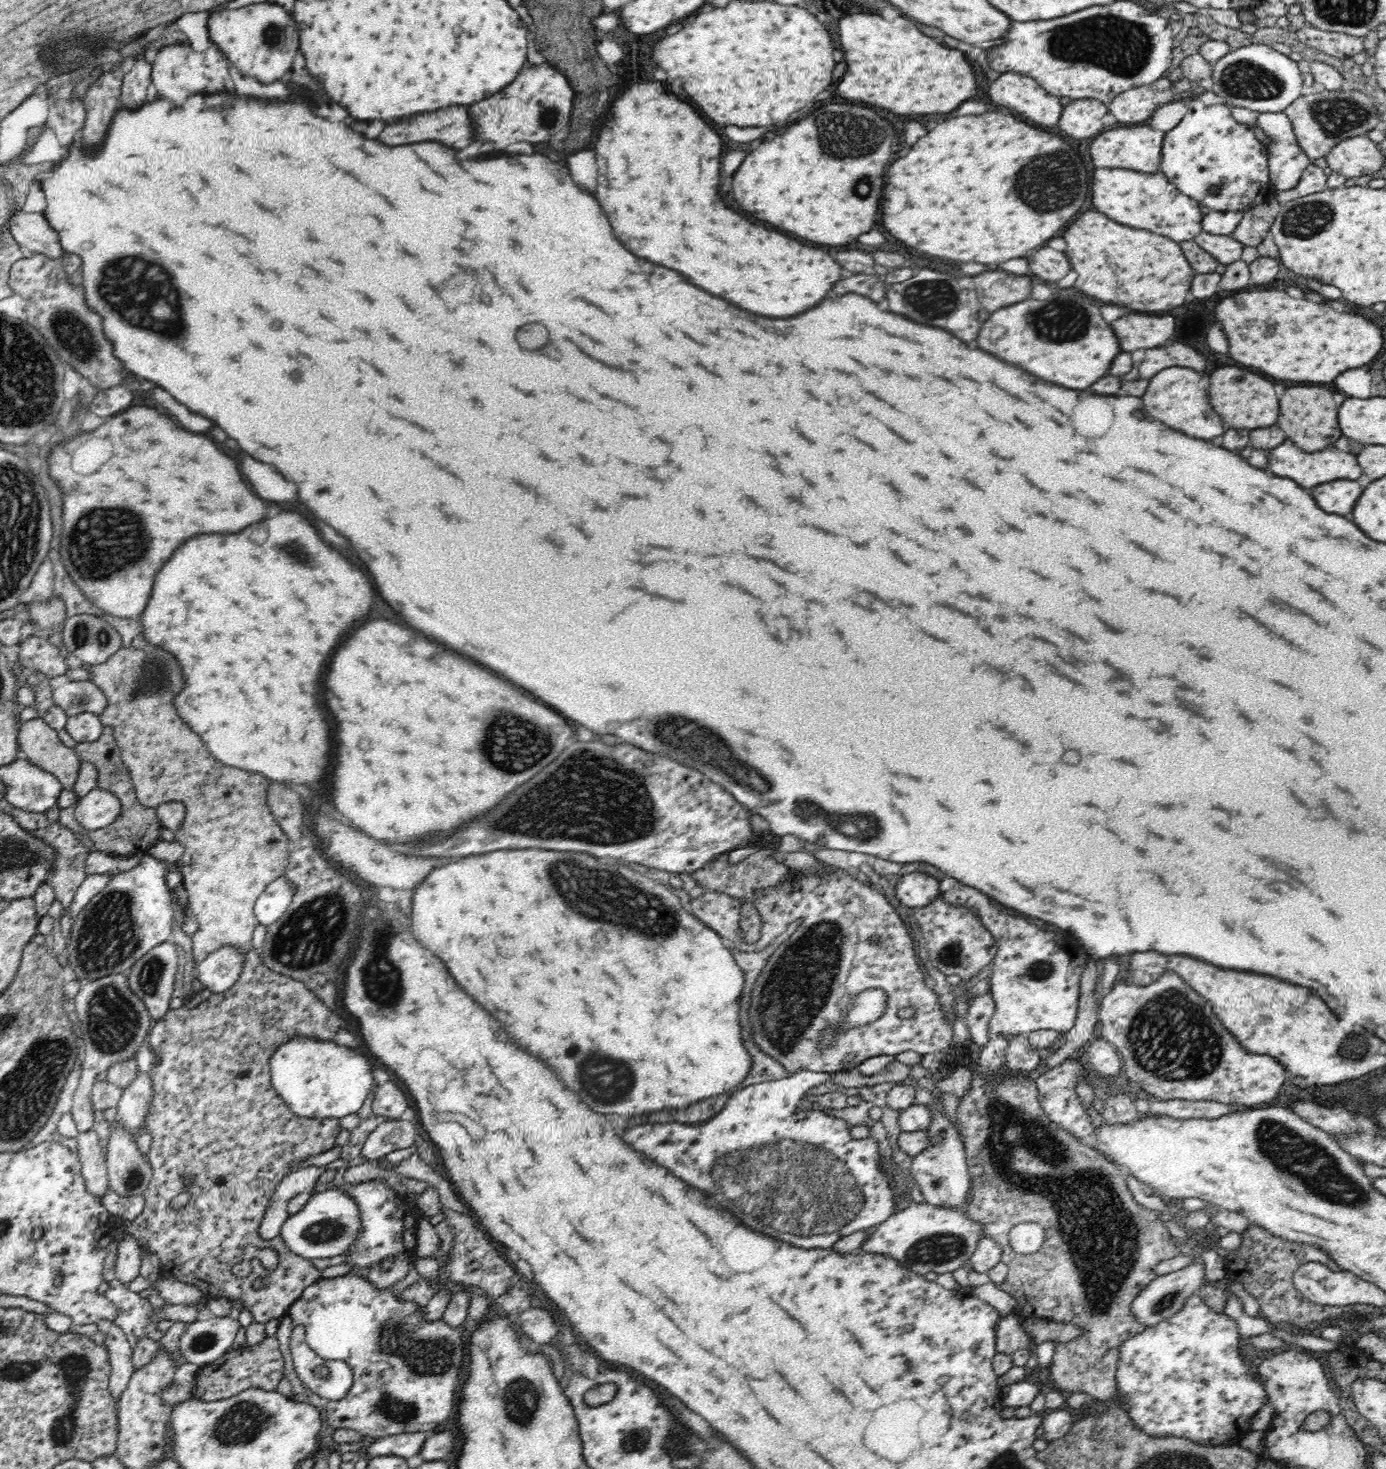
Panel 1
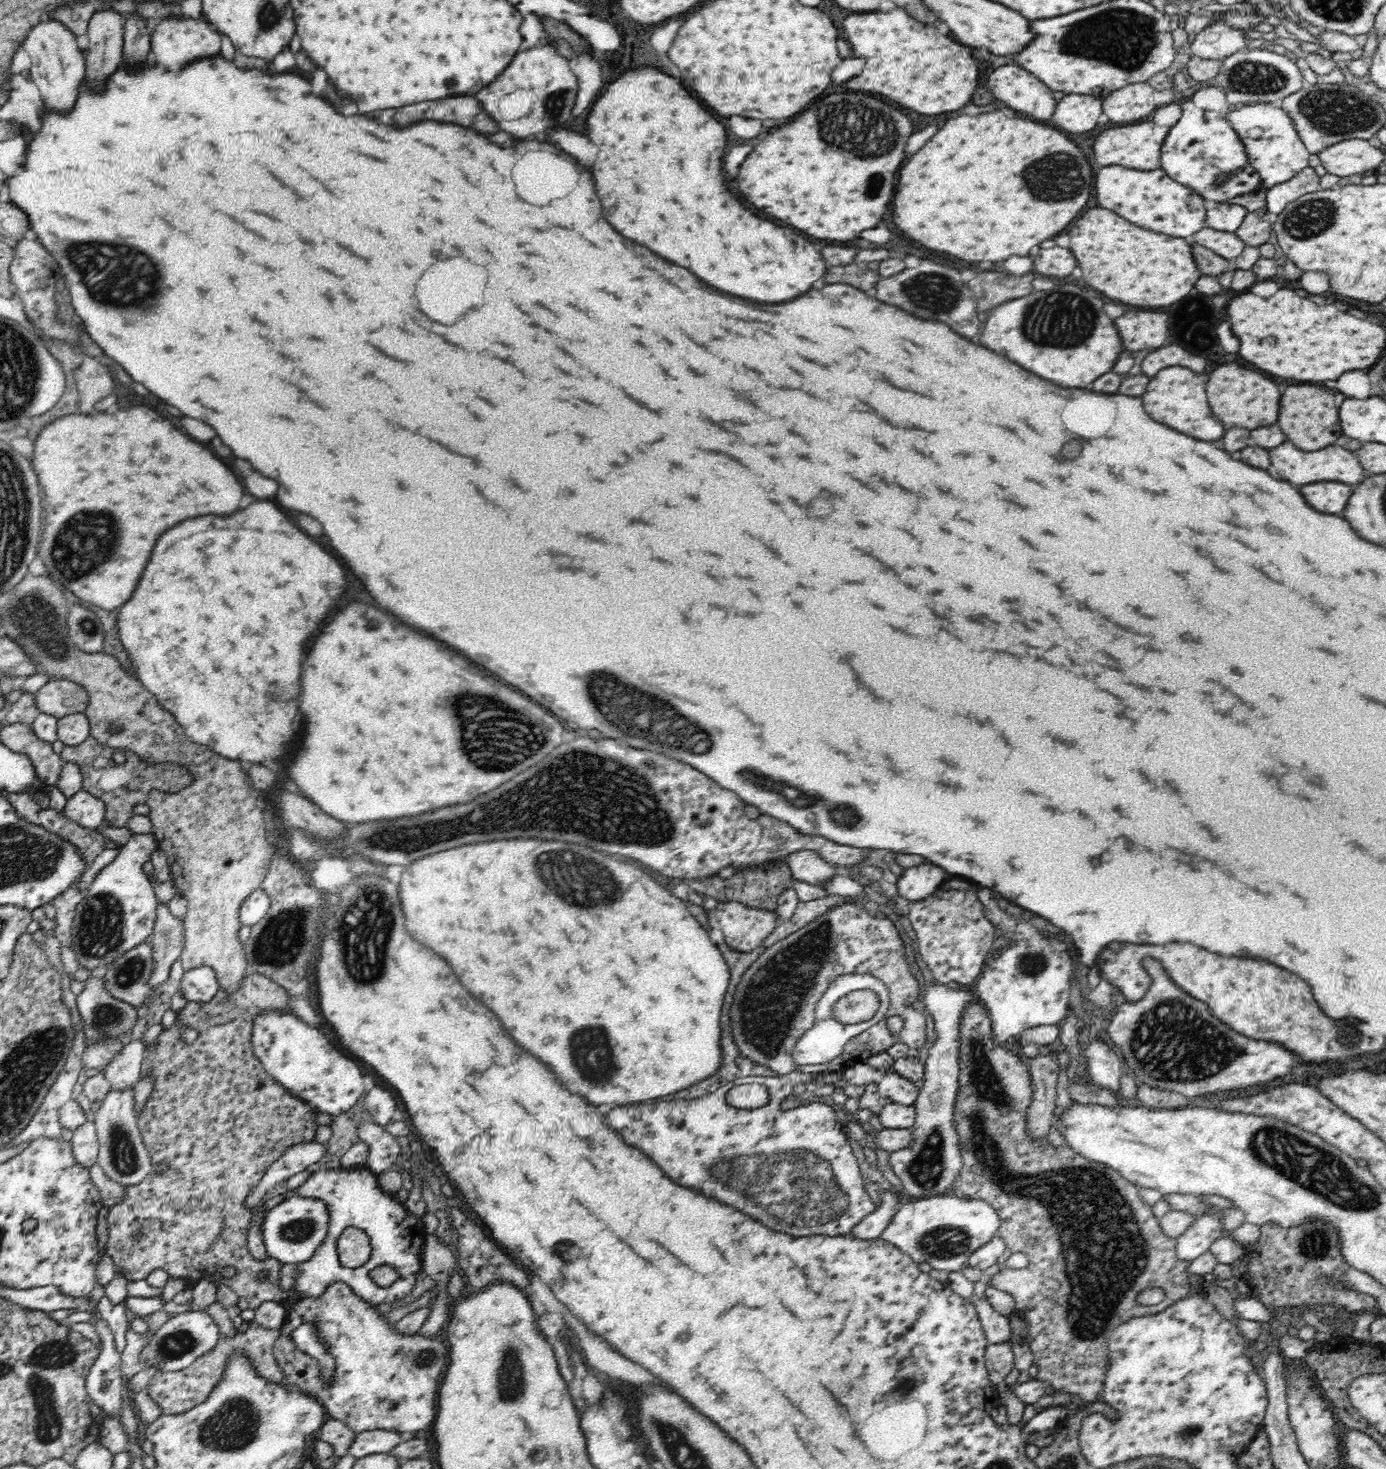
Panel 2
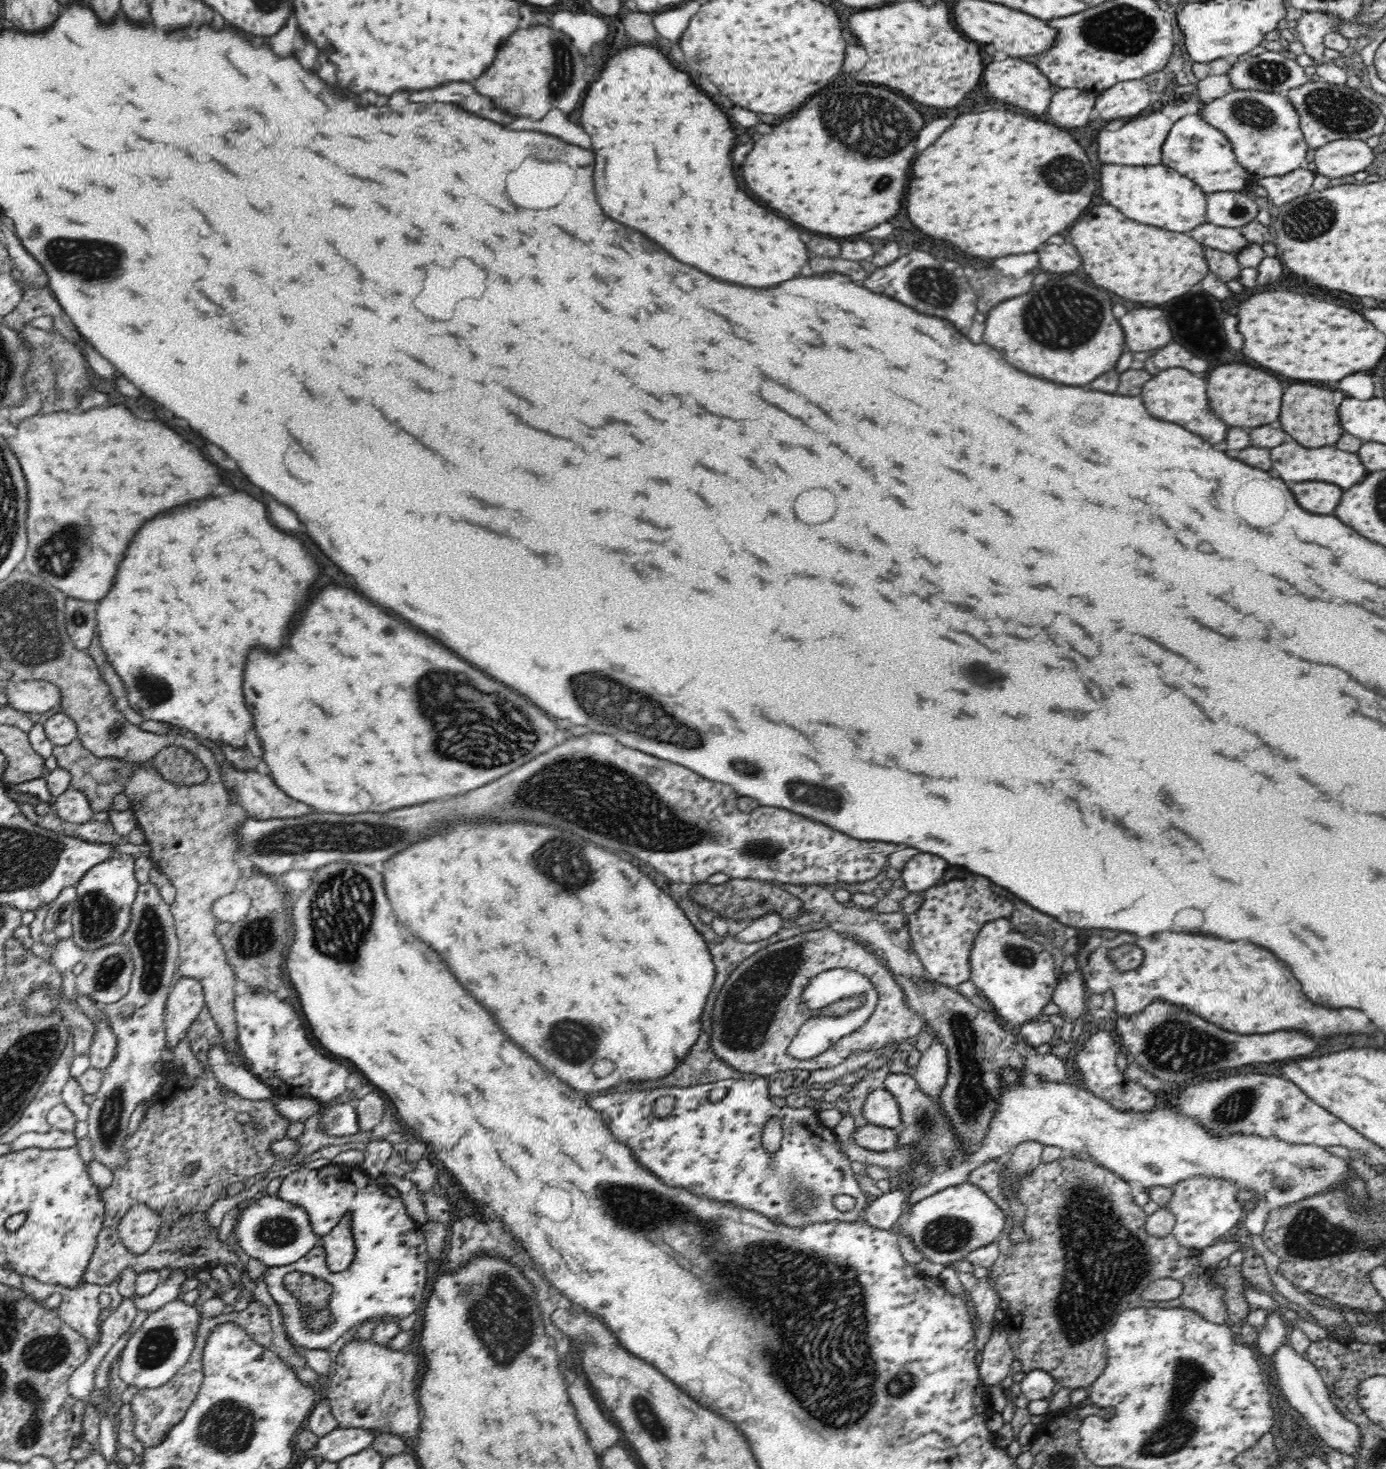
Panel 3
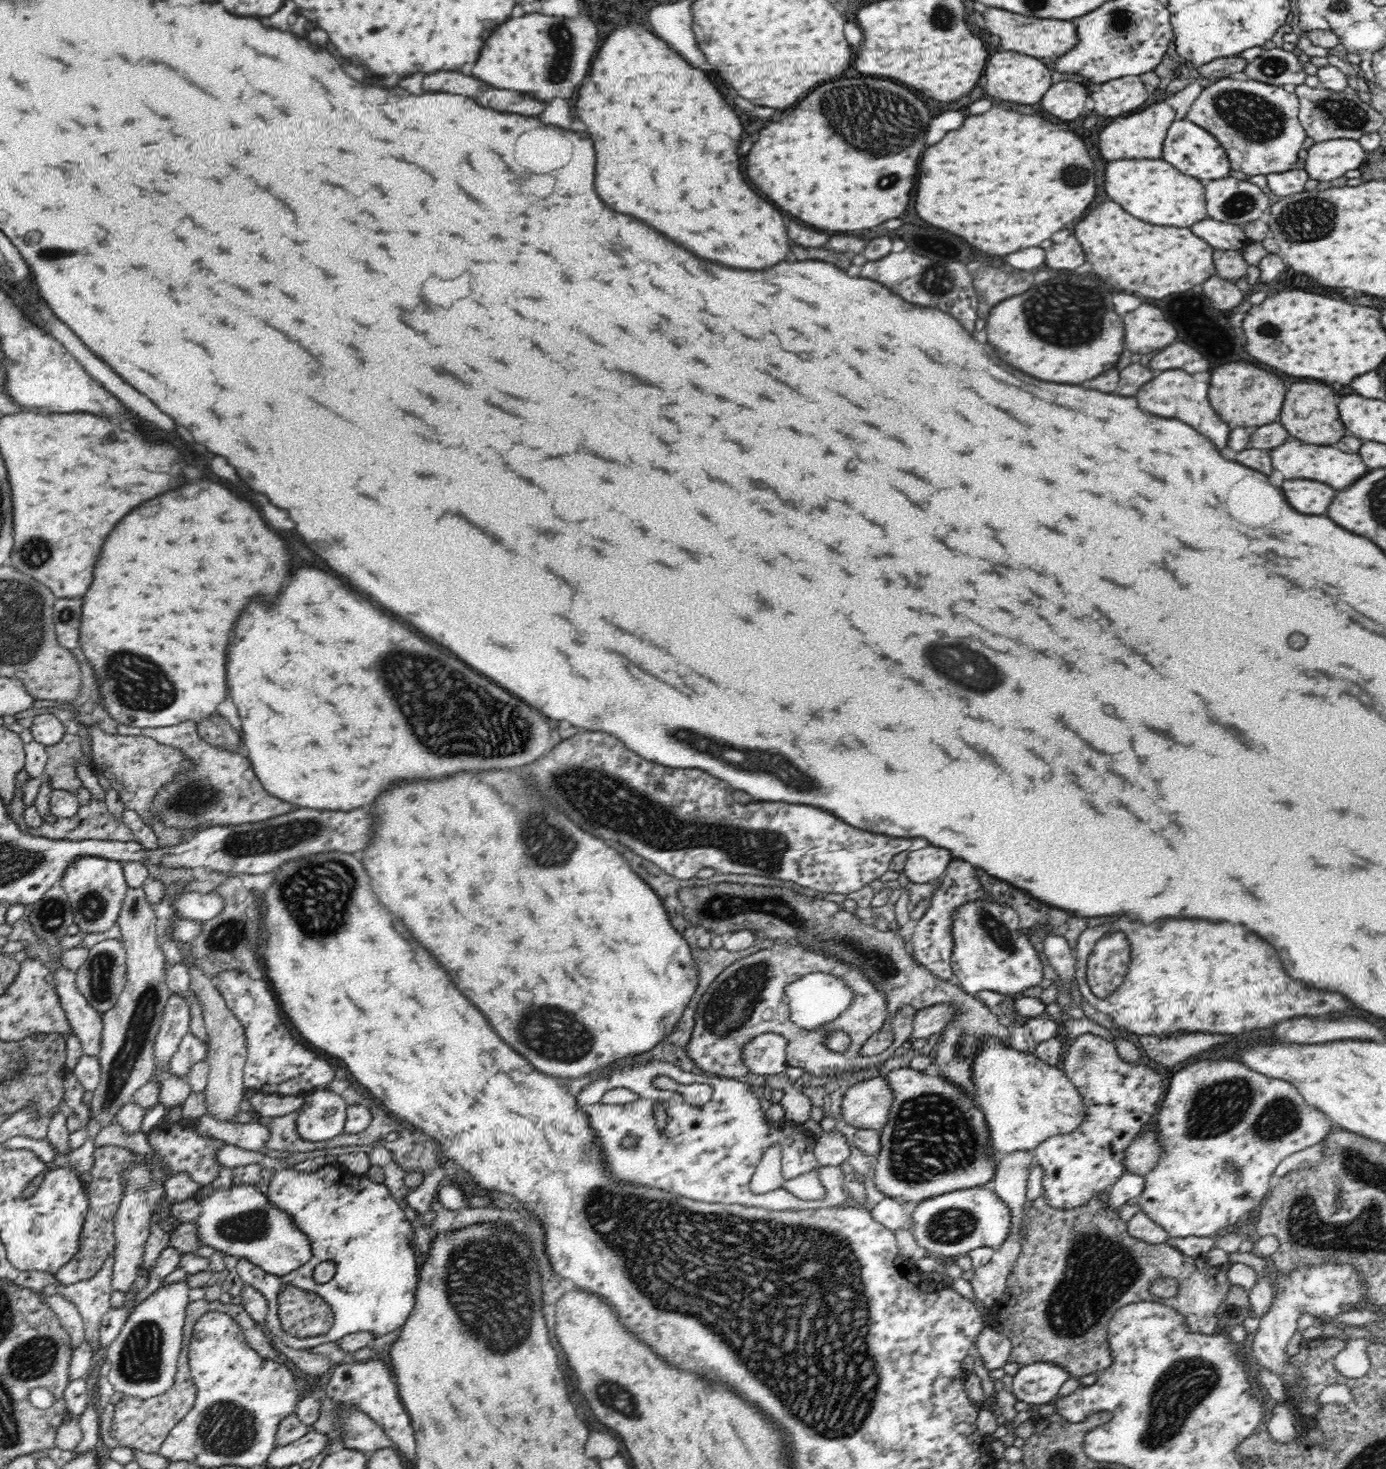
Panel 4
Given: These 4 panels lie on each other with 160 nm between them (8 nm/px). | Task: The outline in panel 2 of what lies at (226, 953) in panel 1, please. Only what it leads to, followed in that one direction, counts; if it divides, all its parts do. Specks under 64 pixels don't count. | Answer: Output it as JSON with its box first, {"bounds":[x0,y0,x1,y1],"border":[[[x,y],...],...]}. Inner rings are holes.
{"bounds":[178,966,219,1003],"border":[[[206,966],[185,971],[179,980],[178,991],[186,1003],[207,1003],[219,991],[216,973]]]}

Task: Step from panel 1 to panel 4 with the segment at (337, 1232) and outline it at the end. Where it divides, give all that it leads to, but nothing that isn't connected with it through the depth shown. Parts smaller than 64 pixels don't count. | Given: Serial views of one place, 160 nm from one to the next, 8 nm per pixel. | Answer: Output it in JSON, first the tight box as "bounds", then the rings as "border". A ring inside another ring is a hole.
{"bounds":[167,1183,312,1277],"border":[[[254,1183],[232,1184],[228,1188],[220,1186],[212,1188],[206,1196],[197,1196],[198,1193],[186,1198],[186,1200],[170,1202],[167,1206],[169,1216],[174,1217],[176,1222],[180,1224],[193,1223],[196,1226],[195,1235],[200,1246],[209,1246],[231,1257],[247,1259],[254,1265],[259,1266],[264,1273],[277,1277],[288,1275],[310,1261],[312,1251],[310,1251],[308,1235],[304,1235],[302,1231],[298,1230],[298,1227],[292,1221],[292,1217],[288,1217],[286,1212],[272,1206],[272,1203],[266,1199],[266,1195],[258,1192]]]}

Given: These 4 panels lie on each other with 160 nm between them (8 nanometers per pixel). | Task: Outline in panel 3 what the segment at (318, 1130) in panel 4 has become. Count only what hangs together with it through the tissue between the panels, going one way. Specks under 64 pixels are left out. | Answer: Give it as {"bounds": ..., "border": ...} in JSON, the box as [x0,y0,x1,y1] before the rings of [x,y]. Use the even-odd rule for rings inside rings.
{"bounds":[318,1101,358,1136],"border":[[[354,1101],[341,1103],[320,1103],[318,1106],[318,1129],[328,1136],[342,1136],[358,1132],[358,1119],[354,1110]]]}

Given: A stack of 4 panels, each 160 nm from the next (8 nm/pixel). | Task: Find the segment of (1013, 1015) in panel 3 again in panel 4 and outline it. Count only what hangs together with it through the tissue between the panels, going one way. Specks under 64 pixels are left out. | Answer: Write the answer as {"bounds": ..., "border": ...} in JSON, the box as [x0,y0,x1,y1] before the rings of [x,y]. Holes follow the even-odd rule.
{"bounds":[950,895,1042,999],"border":[[[983,895],[964,904],[960,902],[951,918],[950,968],[960,988],[971,995],[977,995],[981,990],[996,990],[1015,999],[1024,990],[1038,987],[1042,980],[1042,963],[1031,940],[1018,928],[1019,918],[1014,909]]]}

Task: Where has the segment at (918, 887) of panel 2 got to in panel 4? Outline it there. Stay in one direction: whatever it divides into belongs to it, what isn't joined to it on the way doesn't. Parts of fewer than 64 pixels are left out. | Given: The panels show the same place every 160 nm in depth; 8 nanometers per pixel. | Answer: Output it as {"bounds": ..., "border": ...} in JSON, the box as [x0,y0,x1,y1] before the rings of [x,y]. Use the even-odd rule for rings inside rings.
{"bounds":[903,846,952,884],"border":[[[926,846],[908,854],[903,870],[916,884],[930,883],[942,878],[950,860],[952,854],[948,850]]]}

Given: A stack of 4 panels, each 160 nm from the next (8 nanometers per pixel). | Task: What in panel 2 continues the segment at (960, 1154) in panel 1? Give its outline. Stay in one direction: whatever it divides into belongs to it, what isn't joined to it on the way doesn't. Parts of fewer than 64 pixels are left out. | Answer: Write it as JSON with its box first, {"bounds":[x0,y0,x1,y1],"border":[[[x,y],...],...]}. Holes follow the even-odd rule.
{"bounds":[887,980,974,1197],"border":[[[936,980],[925,984],[920,996],[921,1006],[928,1010],[934,1021],[935,1039],[924,1062],[923,1084],[915,1100],[915,1123],[912,1126],[912,1142],[906,1148],[890,1151],[887,1164],[901,1180],[904,1190],[912,1196],[930,1197],[948,1193],[954,1178],[962,1168],[958,1147],[958,1133],[954,1129],[954,1100],[958,1082],[958,1036],[962,1010],[974,1000],[974,994],[964,989],[951,990]]]}

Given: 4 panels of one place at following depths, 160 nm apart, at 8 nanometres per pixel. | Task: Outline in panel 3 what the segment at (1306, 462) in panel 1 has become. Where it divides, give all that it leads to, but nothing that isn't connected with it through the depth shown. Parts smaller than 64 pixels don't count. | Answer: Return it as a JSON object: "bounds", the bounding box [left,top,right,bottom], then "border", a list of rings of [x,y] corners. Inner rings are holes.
{"bounds":[1270,442,1366,488],"border":[[[1286,442],[1270,450],[1272,456],[1272,468],[1278,472],[1282,480],[1292,480],[1292,482],[1306,482],[1306,480],[1320,480],[1320,482],[1330,482],[1340,488],[1350,488],[1356,482],[1360,482],[1366,476],[1366,468],[1362,466],[1360,458],[1350,452],[1342,452],[1336,446],[1326,446],[1326,448],[1304,448],[1298,442]]]}

